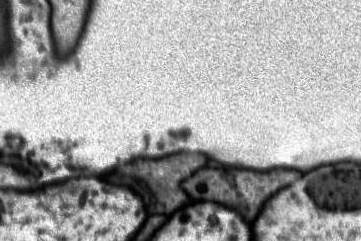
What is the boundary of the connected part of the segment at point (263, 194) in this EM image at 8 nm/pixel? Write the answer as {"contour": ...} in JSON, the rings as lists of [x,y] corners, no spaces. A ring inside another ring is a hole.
{"contour":[[[203,167],[203,169],[195,171],[191,177],[185,179],[181,183],[181,189],[191,197],[191,201],[215,201],[215,203],[221,203],[225,207],[241,211],[241,215],[245,219],[253,221],[253,217],[257,217],[257,213],[261,211],[261,205],[269,199],[269,195],[273,195],[279,189],[291,185],[291,181],[295,181],[299,177],[301,177],[301,173],[287,171],[287,169],[259,173],[259,171],[229,169],[229,167],[217,167],[217,169]]]}

